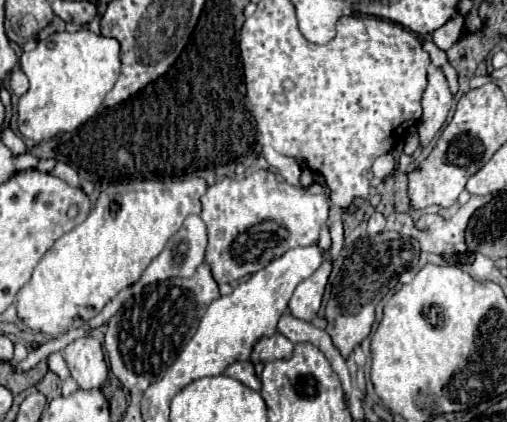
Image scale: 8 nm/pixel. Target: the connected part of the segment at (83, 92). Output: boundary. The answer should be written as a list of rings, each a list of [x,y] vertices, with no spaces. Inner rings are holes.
[[[80,29],[80,31],[74,31],[74,33],[60,31],[60,33],[52,33],[44,41],[40,41],[34,51],[22,53],[20,67],[30,81],[28,93],[18,101],[20,133],[28,139],[44,141],[44,139],[56,137],[58,133],[76,131],[92,115],[98,113],[104,97],[114,87],[114,83],[118,81],[118,75],[120,75],[120,43],[112,37],[96,35],[88,29]]]

